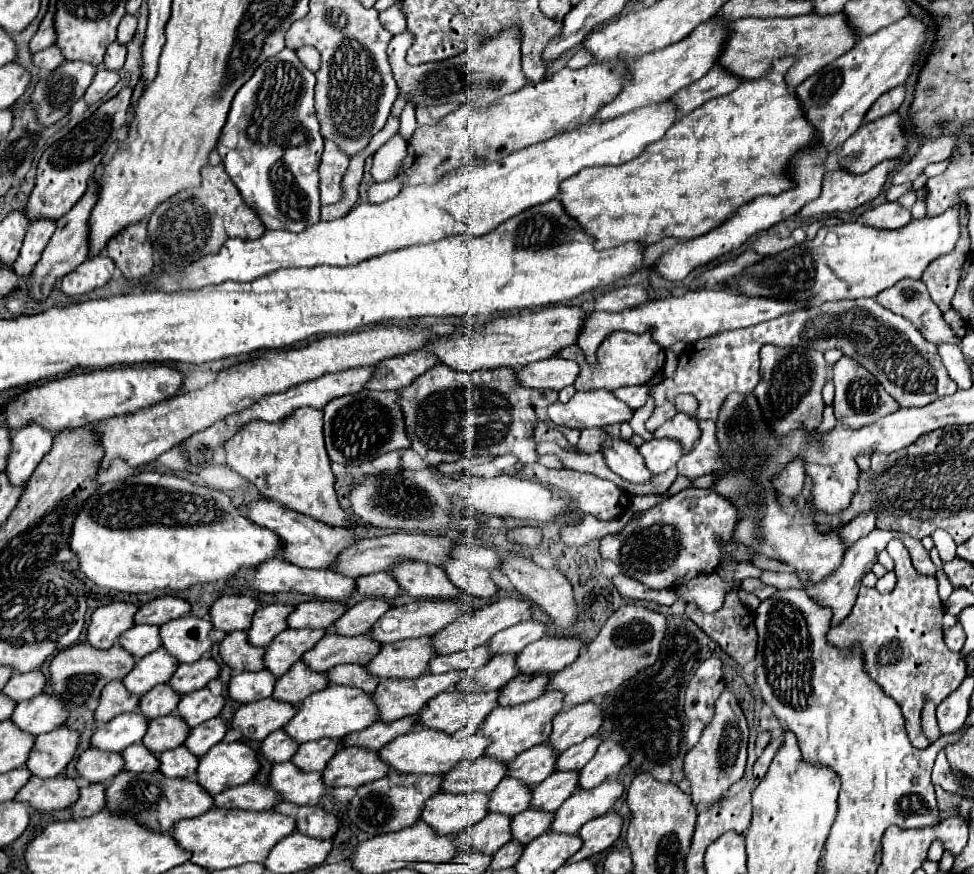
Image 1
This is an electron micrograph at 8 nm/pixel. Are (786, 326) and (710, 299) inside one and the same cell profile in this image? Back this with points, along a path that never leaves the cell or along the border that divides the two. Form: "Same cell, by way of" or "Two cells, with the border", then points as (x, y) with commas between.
Two cells, with the border (703, 339), (721, 334), (723, 331), (755, 326), (762, 322), (782, 317), (784, 314), (794, 313), (794, 310), (805, 309), (808, 306)

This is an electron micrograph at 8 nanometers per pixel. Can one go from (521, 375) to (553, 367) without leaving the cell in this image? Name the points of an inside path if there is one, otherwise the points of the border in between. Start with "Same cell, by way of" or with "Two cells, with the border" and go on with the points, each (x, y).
Same cell, by way of (526, 371)

